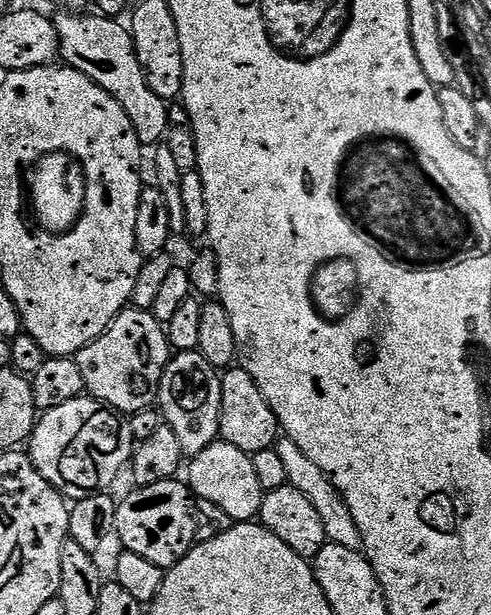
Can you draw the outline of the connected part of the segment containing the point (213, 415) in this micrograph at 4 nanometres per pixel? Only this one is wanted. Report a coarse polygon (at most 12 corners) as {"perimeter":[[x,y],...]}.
{"perimeter":[[197,350],[174,353],[159,411],[182,455],[221,432],[221,374]]}

